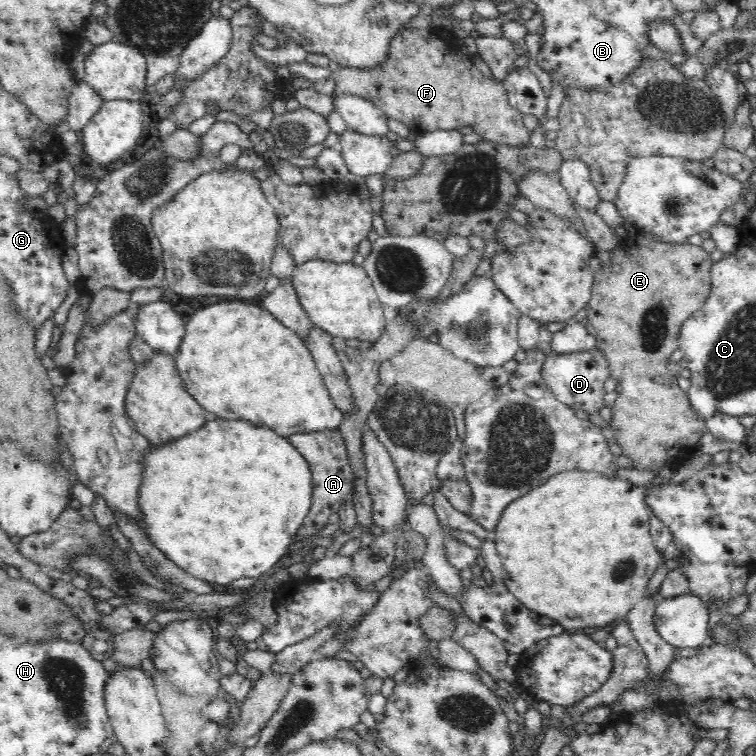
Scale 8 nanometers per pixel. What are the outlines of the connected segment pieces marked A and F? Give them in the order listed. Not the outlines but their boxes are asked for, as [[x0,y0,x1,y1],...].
[[287,427,358,543],[333,28,530,147]]

